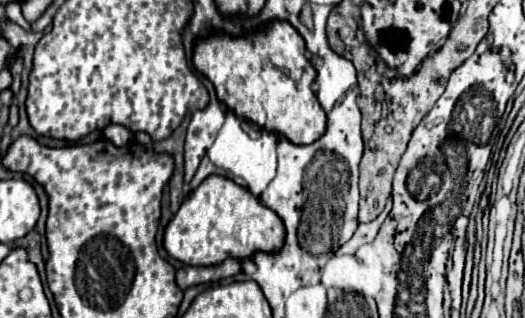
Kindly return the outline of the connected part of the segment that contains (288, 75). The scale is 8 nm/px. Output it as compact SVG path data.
M270 21L262 31L240 37L226 33L200 37L194 41L192 63L212 81L218 99L256 127L280 133L296 145L314 143L324 135L326 113L312 91L316 71L306 59L304 39L290 23Z

